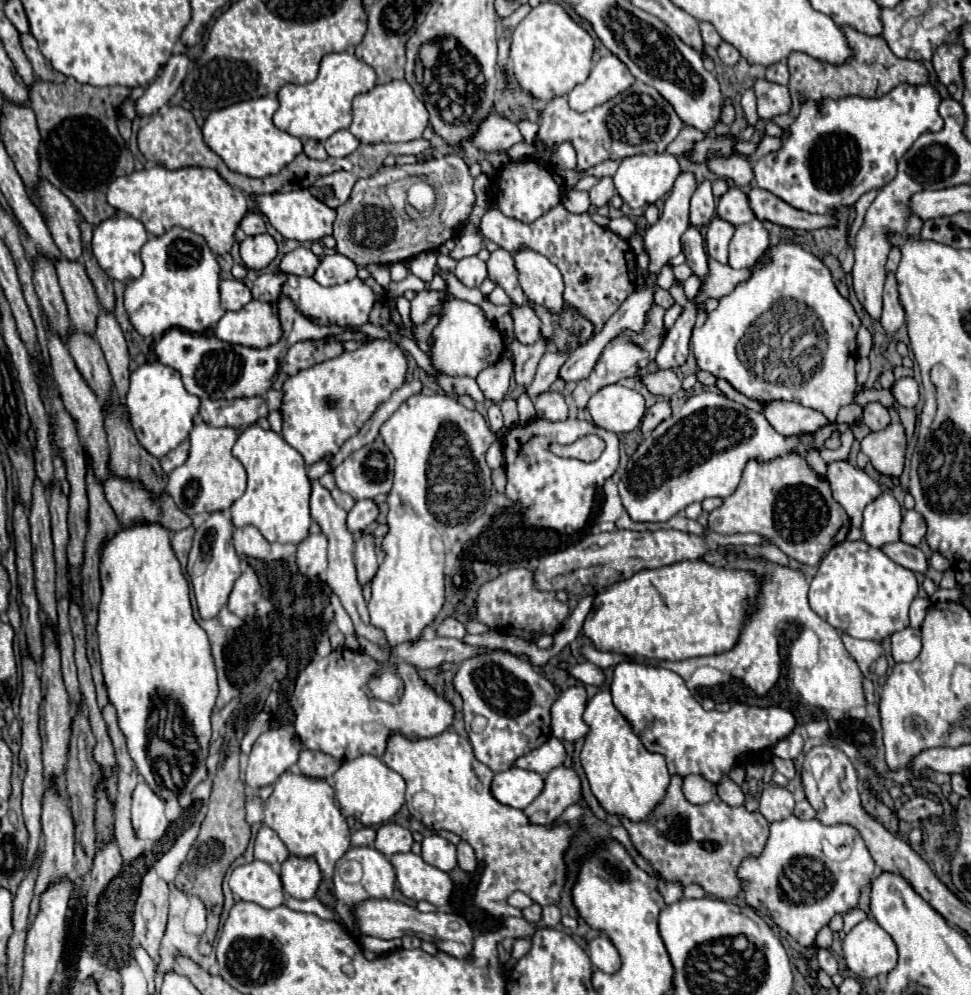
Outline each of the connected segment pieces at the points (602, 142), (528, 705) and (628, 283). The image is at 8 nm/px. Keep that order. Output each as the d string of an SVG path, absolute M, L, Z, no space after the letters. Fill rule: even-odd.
M635 82L629 90L611 98L609 102L595 106L587 112L575 112L569 108L567 98L559 96L543 108L543 120L539 124L539 142L559 144L571 140L577 153L577 167L581 172L605 162L623 160L635 154L661 154L679 136L683 122L671 108L671 104L651 86Z
M487 652L483 656L465 660L459 666L453 684L463 698L465 728L469 732L473 752L477 760L489 766L493 772L509 770L517 758L529 754L549 740L549 708L557 700L557 692L553 684L529 662L515 658L511 652ZM475 716L487 718L487 726L479 734L469 730Z
M559 204L559 208L535 220L535 224L523 224L489 208L481 218L481 232L511 254L529 248L549 258L563 274L563 298L567 308L573 308L579 316L589 320L593 324L593 334L599 334L611 314L635 292L637 264L629 242L609 228L595 224L589 214L571 214Z

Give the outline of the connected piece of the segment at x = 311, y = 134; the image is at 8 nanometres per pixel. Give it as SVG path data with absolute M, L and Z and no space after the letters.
M331 52L323 56L319 76L309 84L285 84L279 90L279 110L273 116L273 122L279 130L297 136L313 138L325 142L333 132L349 128L351 124L351 102L357 94L371 90L377 84L375 70L349 52Z

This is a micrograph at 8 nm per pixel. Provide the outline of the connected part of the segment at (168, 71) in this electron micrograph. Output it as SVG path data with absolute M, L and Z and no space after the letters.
M171 54L163 72L149 84L145 94L137 100L137 114L149 116L159 112L179 90L189 66L187 54Z

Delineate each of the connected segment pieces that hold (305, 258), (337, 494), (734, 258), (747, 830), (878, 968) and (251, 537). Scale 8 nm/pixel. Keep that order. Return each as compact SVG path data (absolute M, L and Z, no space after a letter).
M299 246L293 252L285 254L285 258L281 260L281 270L295 276L313 276L319 264L321 260L311 252L311 248Z
M331 490L331 496L333 496L333 500L341 506L341 508L345 508L345 510L351 510L353 508L353 504L355 504L355 500L349 496L349 494L345 494L345 492L341 492L341 490Z
M751 220L749 224L737 226L735 236L729 244L729 266L731 268L749 268L757 258L769 248L769 232L761 220Z
M673 776L671 784L667 788L667 796L663 800L663 804L659 804L659 808L645 820L645 822L629 822L623 820L623 826L627 828L633 846L637 848L637 852L651 862L651 866L667 880L679 880L683 886L697 882L703 886L703 890L715 898L733 898L733 896L741 896L743 894L743 880L739 878L739 866L743 860L747 858L757 858L761 856L765 842L769 838L769 822L759 814L759 812L747 812L745 806L739 808L731 808L725 802L717 800L717 802L709 802L703 806L693 806L685 800L683 792L681 792L681 778Z
M865 918L843 938L843 958L855 976L875 978L897 966L897 946L873 918Z
M243 526L233 532L235 550L243 556L265 560L269 556L271 544L263 538L263 534L255 526Z

